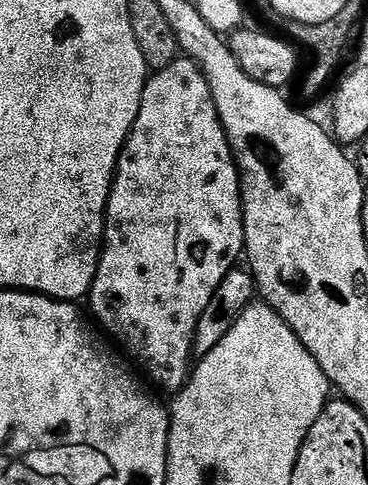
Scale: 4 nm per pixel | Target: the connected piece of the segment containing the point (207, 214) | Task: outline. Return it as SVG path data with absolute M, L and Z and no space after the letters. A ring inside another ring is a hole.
M180 59L169 67L152 72L147 79L147 86L141 99L141 107L137 111L137 119L131 128L131 135L123 146L119 157L119 166L115 168L115 182L111 185L111 194L107 200L107 223L105 226L105 244L99 255L99 266L95 282L89 294L91 309L95 312L94 320L104 330L108 329L133 356L139 360L138 368L148 373L163 389L178 391L187 384L187 378L193 372L193 354L195 351L195 332L201 315L205 315L205 307L209 307L209 299L221 287L221 279L236 268L235 261L244 256L243 247L243 187L239 184L239 169L235 166L235 156L231 153L231 144L219 121L217 107L213 103L213 95L209 91L209 83L205 75L193 61Z

